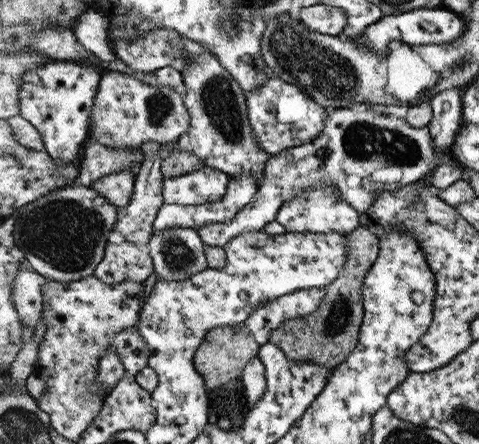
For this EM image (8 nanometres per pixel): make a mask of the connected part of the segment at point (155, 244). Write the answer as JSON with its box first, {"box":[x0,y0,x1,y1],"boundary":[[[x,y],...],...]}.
{"box":[150,228,209,281],"boundary":[[[197,228],[159,230],[150,243],[158,281],[185,281],[209,268],[205,241]]]}

